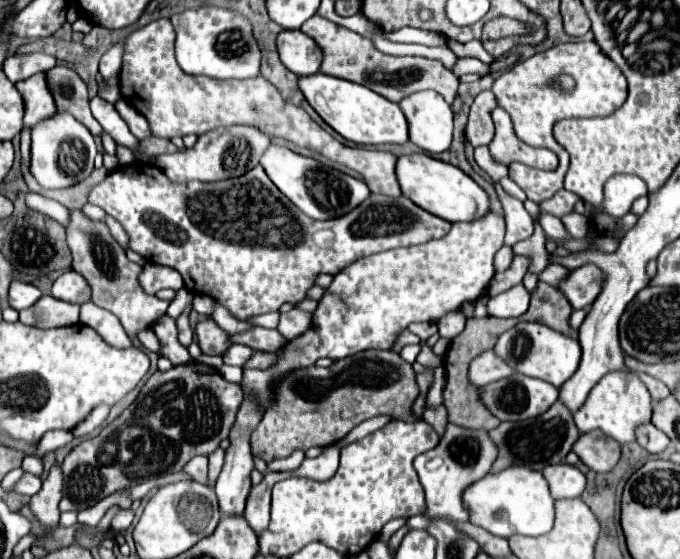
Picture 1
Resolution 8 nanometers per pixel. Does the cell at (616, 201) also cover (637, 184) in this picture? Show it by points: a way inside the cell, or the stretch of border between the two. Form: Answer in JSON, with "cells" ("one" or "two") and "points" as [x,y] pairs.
{"cells":"one","points":[[626,195]]}

